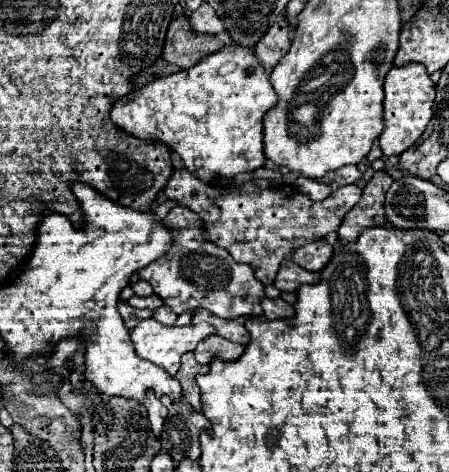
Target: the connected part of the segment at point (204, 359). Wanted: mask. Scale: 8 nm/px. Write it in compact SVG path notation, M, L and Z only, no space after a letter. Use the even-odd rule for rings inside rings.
M211 334L209 338L203 338L203 342L199 342L199 346L195 348L195 358L201 364L209 364L213 356L219 356L223 360L233 360L233 358L239 358L243 350L245 350L243 344L221 338L219 334Z

